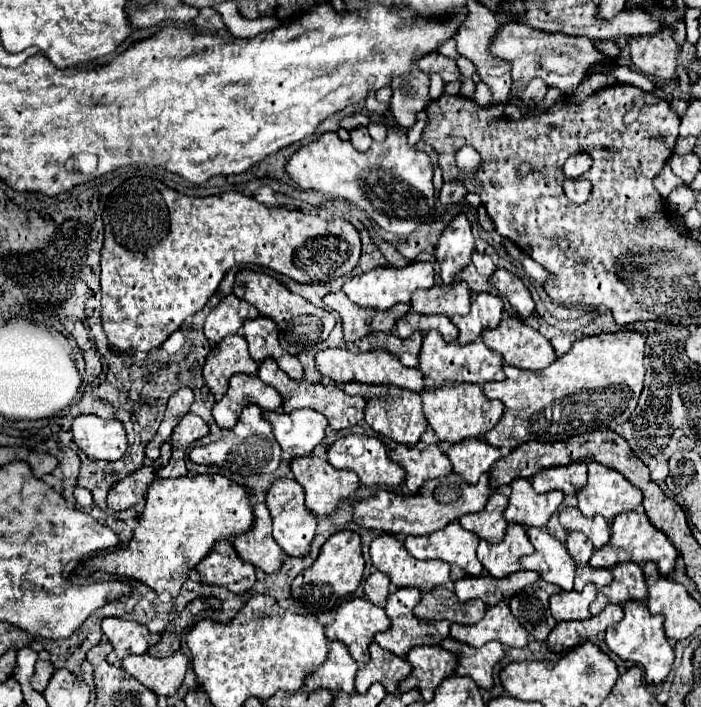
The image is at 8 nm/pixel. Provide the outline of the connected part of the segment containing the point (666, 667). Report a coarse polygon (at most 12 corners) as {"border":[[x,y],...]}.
{"border":[[629,600],[605,644],[639,664],[649,684],[671,672],[663,618]]}

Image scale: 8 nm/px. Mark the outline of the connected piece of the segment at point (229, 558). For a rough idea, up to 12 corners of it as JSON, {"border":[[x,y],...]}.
{"border":[[229,540],[217,542],[195,566],[203,584],[243,594],[255,584],[255,566]]}

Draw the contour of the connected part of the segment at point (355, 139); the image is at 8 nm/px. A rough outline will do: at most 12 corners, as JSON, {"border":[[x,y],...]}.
{"border":[[365,126],[351,130],[351,144],[365,152],[371,136]]}

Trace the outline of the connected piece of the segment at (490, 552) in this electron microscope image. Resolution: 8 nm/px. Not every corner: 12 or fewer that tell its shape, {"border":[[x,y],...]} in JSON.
{"border":[[509,524],[503,542],[481,540],[477,556],[495,578],[521,570],[533,554],[521,524]]}

